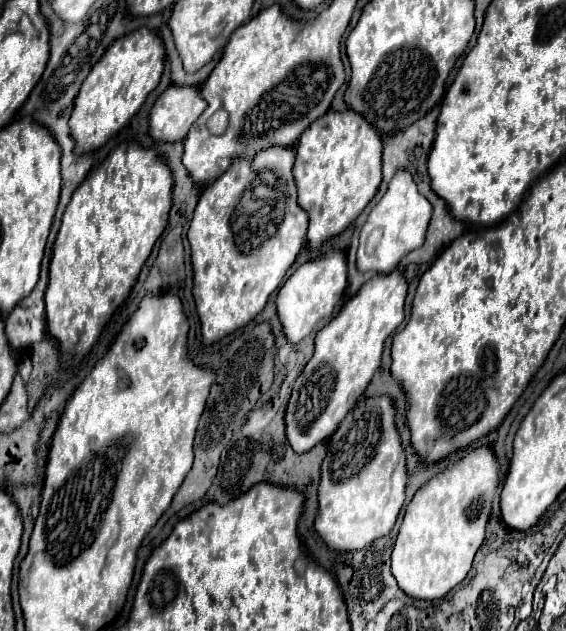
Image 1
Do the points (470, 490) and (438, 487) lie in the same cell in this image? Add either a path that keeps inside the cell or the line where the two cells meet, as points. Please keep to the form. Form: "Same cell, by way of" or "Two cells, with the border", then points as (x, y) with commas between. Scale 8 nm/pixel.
Same cell, by way of (455, 493)

